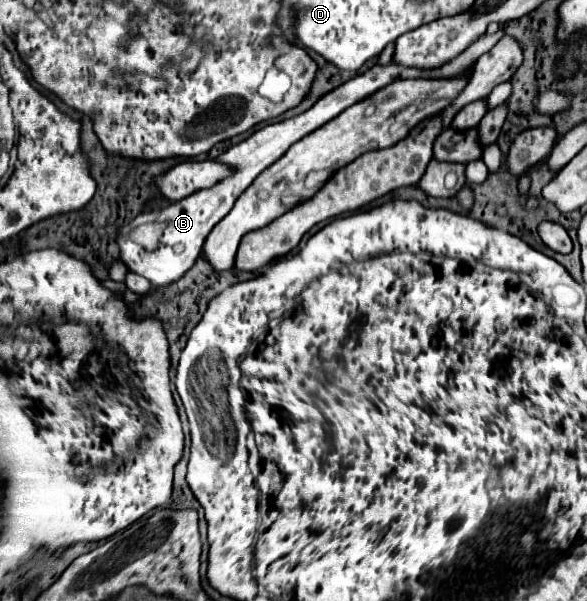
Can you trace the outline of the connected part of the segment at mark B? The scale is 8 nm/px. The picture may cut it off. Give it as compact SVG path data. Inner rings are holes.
M499 30L497 34L493 36L481 36L481 40L477 40L475 44L471 44L465 52L461 52L461 56L453 58L449 64L443 64L441 68L435 68L433 72L423 72L419 68L405 68L405 66L397 66L397 64L387 64L387 66L373 66L369 68L367 72L351 78L349 82L341 84L339 88L327 92L325 96L321 96L307 112L295 116L295 118L289 118L289 120L283 120L283 122L275 122L275 124L269 124L257 132L253 132L247 140L231 146L227 152L223 152L217 162L229 166L231 174L223 180L219 180L213 188L205 188L205 190L197 190L193 192L191 196L187 196L185 200L177 200L177 202L171 202L169 206L165 208L159 208L159 210L145 210L141 212L137 218L133 218L131 222L127 222L125 226L119 228L119 236L117 236L117 244L119 244L119 256L121 260L125 262L125 266L147 278L151 282L151 288L163 288L163 286L169 286L173 282L177 282L193 264L195 260L199 258L201 254L201 244L205 242L205 236L209 236L209 232L213 230L213 226L233 208L235 200L243 194L245 188L251 186L251 182L267 168L271 166L273 162L277 162L287 150L291 144L295 144L297 140L301 140L303 136L311 134L313 130L317 130L319 126L323 126L325 122L329 122L331 118L335 118L337 114L341 114L345 108L361 102L363 98L371 96L373 92L385 88L387 84L395 82L395 80L403 80L403 78L457 78L459 74L463 74L467 70L467 66L471 66L475 62L477 56L489 52L499 40L501 40L503 32ZM143 224L155 224L161 228L161 234L157 238L157 244L153 250L145 250L141 244L137 244L135 240L131 240L129 236L125 236L127 232L131 232L133 228L139 228Z

